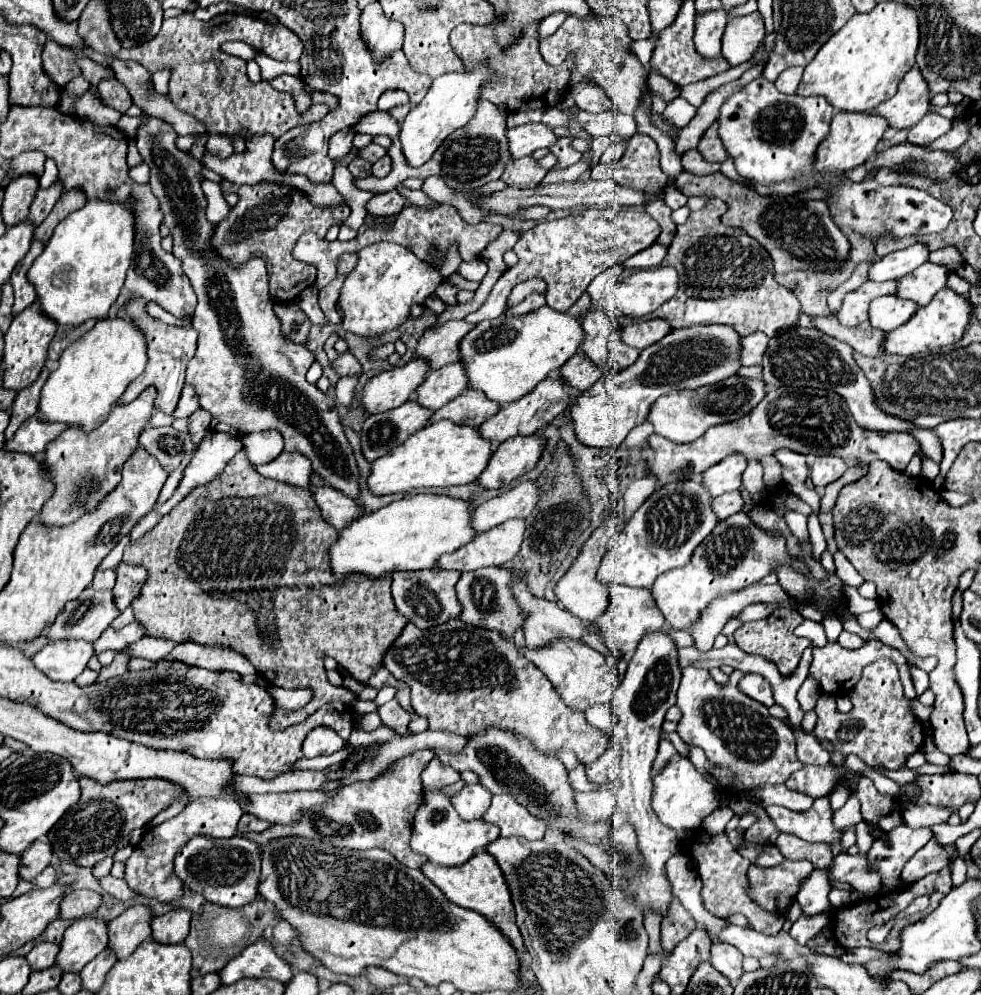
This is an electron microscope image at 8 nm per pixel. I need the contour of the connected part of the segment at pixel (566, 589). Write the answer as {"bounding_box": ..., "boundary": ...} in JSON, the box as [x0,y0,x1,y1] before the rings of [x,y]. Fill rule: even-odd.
{"bounding_box":[554,512,620,620],"boundary":[[[612,512],[610,518],[600,524],[596,530],[592,530],[590,538],[584,542],[578,558],[572,562],[572,566],[568,568],[568,572],[558,580],[558,584],[554,586],[554,594],[556,598],[564,604],[564,608],[572,614],[572,616],[578,616],[580,620],[596,620],[604,608],[608,606],[608,592],[610,592],[610,586],[602,584],[596,580],[596,570],[600,566],[600,560],[604,558],[604,552],[608,550],[608,542],[612,540],[612,536],[616,536],[616,532],[620,532],[620,526],[616,522],[616,514]]]}

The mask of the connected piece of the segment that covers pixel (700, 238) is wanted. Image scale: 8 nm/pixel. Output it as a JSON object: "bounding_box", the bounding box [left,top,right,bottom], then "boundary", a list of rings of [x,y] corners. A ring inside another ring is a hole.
{"bounding_box":[644,200,800,338],"boundary":[[[710,200],[702,210],[692,212],[684,226],[678,226],[676,236],[672,244],[668,246],[668,256],[662,262],[662,266],[672,266],[678,270],[680,274],[678,294],[672,300],[668,300],[668,304],[662,304],[656,312],[648,314],[644,320],[664,318],[668,320],[670,328],[688,328],[694,324],[726,324],[726,326],[736,328],[740,338],[754,334],[754,332],[776,336],[780,330],[796,324],[798,314],[800,314],[800,302],[794,292],[774,282],[772,258],[760,244],[756,244],[756,240],[752,240],[742,230],[722,226],[720,222],[722,212],[724,212],[724,204],[720,200]],[[688,250],[690,250],[690,268],[686,268],[684,264]]]}

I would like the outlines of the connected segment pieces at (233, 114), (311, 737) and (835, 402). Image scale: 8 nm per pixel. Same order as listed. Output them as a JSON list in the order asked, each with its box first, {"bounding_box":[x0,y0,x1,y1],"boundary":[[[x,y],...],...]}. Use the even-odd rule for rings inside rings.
[{"bounding_box":[84,12,302,140],"boundary":[[[182,12],[176,18],[164,20],[160,32],[136,48],[122,48],[116,56],[104,56],[92,48],[84,48],[84,56],[100,66],[112,66],[112,60],[134,60],[152,72],[170,68],[172,92],[170,100],[176,108],[200,118],[210,134],[240,136],[250,140],[262,132],[280,138],[284,132],[300,124],[300,116],[294,108],[290,94],[274,90],[268,82],[252,84],[246,76],[246,62],[236,56],[220,52],[220,44],[226,40],[242,40],[256,52],[264,52],[274,60],[296,62],[302,54],[302,40],[282,24],[268,24],[258,16],[246,14],[222,14],[210,22],[196,20],[190,12]]]},{"bounding_box":[302,728,344,758],"boundary":[[[316,728],[304,740],[302,750],[304,750],[306,758],[316,758],[322,754],[334,754],[340,748],[344,748],[344,740],[340,740],[340,736],[336,732],[332,732],[330,728]]]},{"bounding_box":[644,386,926,486],"boundary":[[[792,386],[770,390],[748,416],[742,416],[740,420],[728,424],[712,426],[708,428],[708,432],[704,432],[704,436],[690,444],[672,444],[662,436],[652,434],[646,440],[644,448],[654,450],[654,456],[646,458],[646,464],[648,472],[656,476],[658,486],[676,480],[690,480],[694,472],[700,474],[730,454],[742,454],[746,458],[760,460],[780,448],[814,456],[840,456],[846,462],[860,460],[868,464],[872,460],[884,460],[900,472],[904,472],[914,456],[926,458],[920,444],[910,434],[892,432],[886,436],[878,436],[872,430],[856,426],[848,412],[848,406],[844,404],[844,400],[840,400],[836,392]]]}]

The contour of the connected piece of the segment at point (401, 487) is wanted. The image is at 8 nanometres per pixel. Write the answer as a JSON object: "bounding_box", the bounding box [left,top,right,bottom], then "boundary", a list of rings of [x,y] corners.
{"bounding_box":[366,420,492,496],"boundary":[[[440,420],[436,424],[424,426],[406,442],[392,448],[392,452],[374,460],[366,484],[374,496],[408,494],[422,488],[448,488],[458,484],[470,484],[488,466],[490,456],[492,442],[480,438],[478,428]]]}

